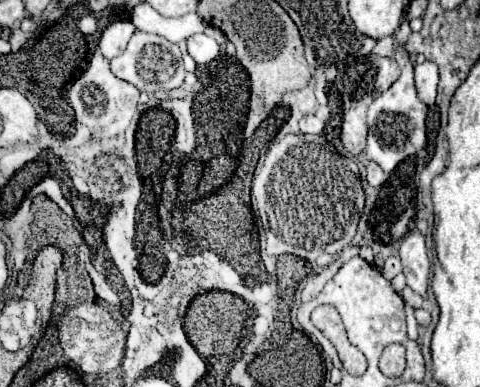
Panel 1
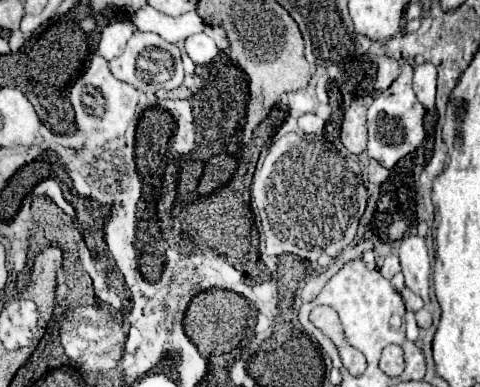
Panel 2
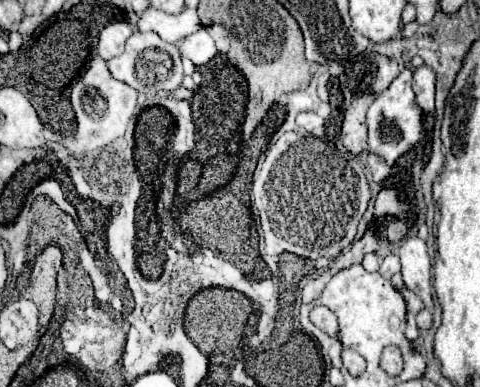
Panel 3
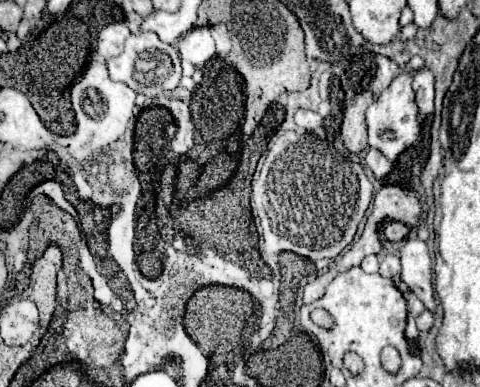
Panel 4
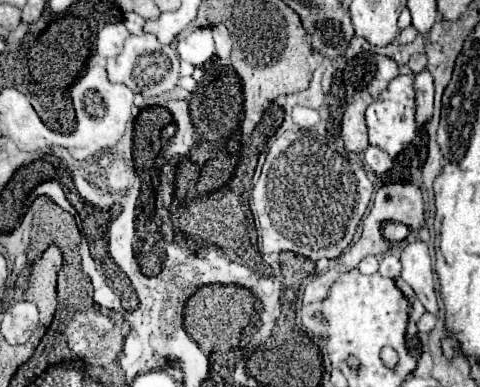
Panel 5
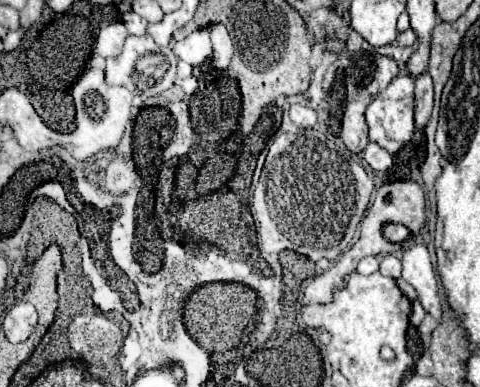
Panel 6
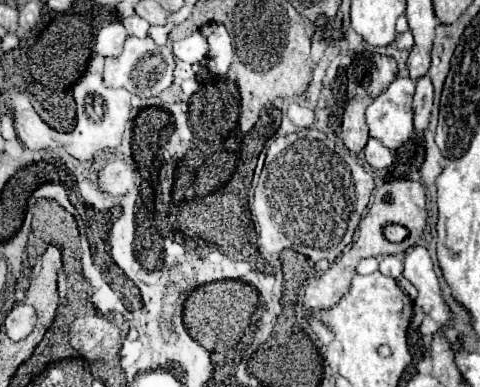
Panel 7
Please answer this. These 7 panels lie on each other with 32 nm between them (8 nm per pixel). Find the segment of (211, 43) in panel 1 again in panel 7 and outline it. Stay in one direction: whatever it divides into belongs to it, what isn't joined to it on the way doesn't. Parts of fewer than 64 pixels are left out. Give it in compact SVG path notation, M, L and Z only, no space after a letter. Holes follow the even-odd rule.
M194 32L188 38L174 42L174 56L188 64L202 62L206 58L206 54L208 54L208 44L200 32Z

